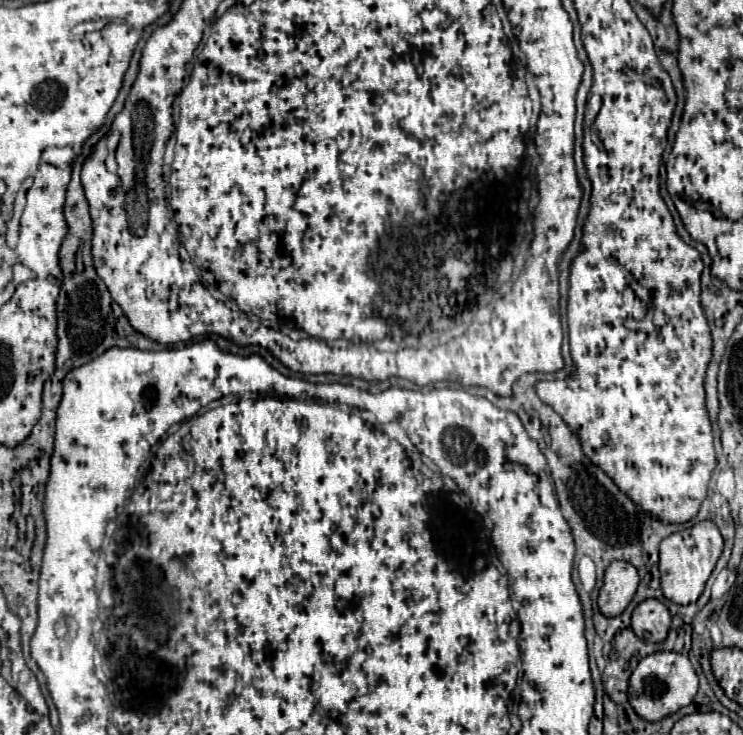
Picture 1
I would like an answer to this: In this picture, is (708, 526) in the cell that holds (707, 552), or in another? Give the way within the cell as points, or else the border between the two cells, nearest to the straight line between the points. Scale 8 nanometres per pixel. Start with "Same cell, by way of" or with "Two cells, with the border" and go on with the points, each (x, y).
Same cell, by way of (703, 548)

